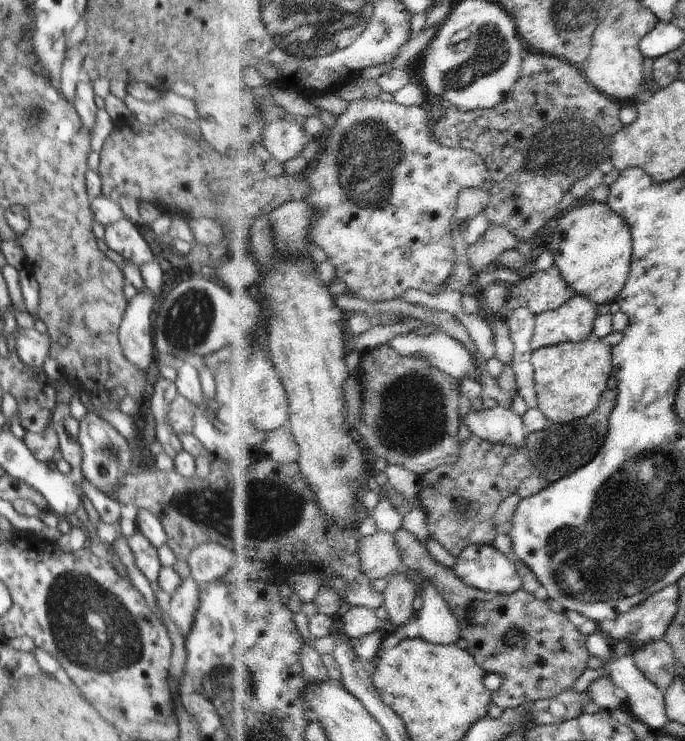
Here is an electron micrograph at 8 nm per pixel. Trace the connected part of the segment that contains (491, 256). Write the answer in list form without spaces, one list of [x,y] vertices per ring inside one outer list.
[[[490,224],[485,236],[469,248],[466,261],[477,277],[498,264],[497,260],[504,252],[516,250],[519,246],[520,239],[507,226]]]

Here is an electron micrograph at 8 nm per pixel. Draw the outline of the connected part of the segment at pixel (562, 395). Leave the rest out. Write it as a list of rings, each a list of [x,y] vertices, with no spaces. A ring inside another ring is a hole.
[[[606,340],[567,342],[542,348],[533,354],[539,407],[555,423],[573,423],[596,412],[608,391],[608,380],[614,376],[615,347]]]

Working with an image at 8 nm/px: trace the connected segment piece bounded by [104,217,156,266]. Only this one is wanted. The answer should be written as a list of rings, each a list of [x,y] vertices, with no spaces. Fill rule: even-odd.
[[[126,217],[105,226],[104,242],[110,250],[118,252],[126,261],[136,266],[156,261],[148,243],[130,218]]]

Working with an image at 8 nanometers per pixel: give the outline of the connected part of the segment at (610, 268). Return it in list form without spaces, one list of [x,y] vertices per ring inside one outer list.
[[[586,202],[561,215],[554,224],[550,251],[568,284],[578,295],[589,296],[594,304],[617,302],[633,274],[633,228],[609,204]]]

